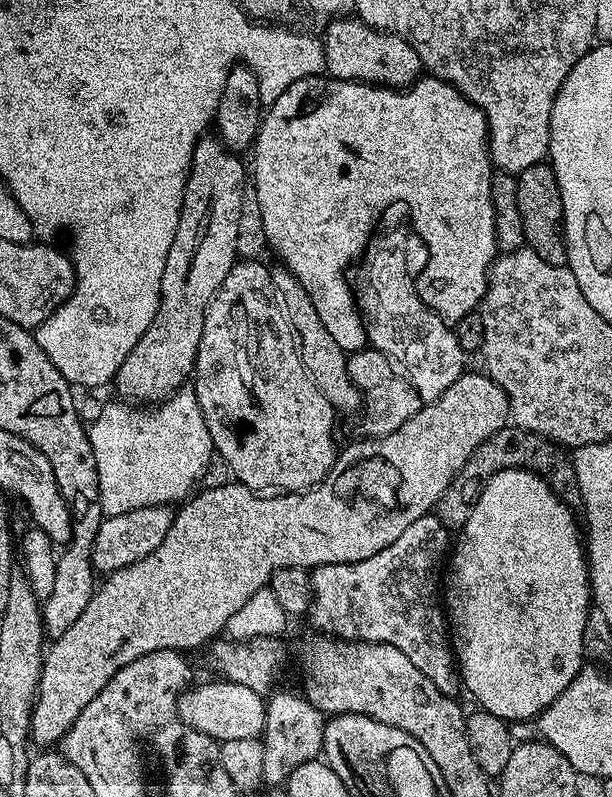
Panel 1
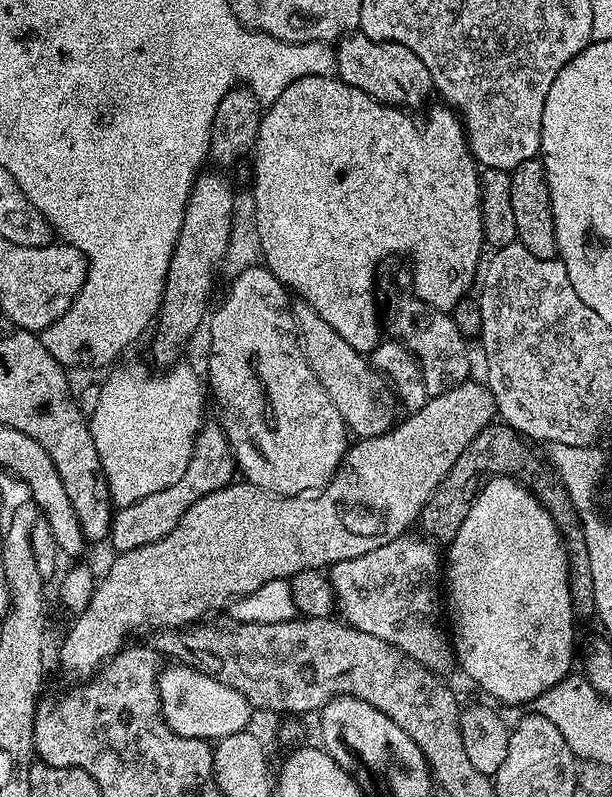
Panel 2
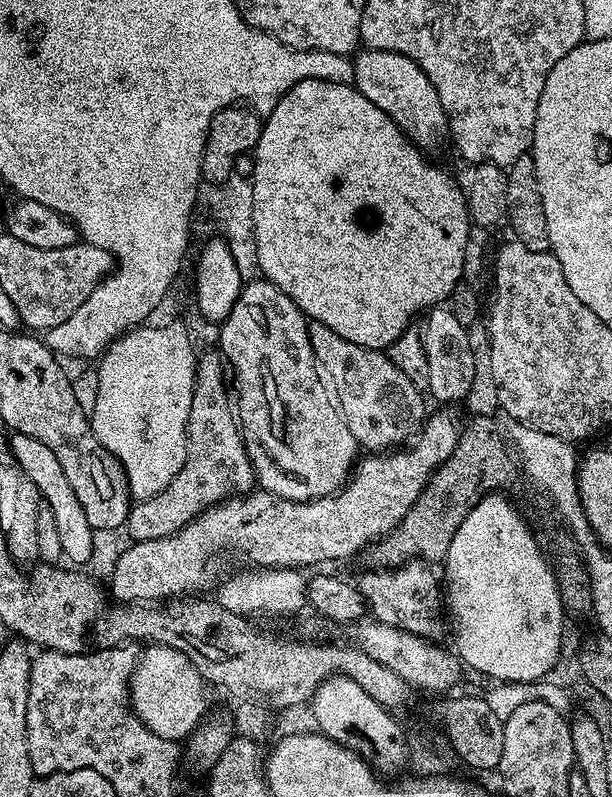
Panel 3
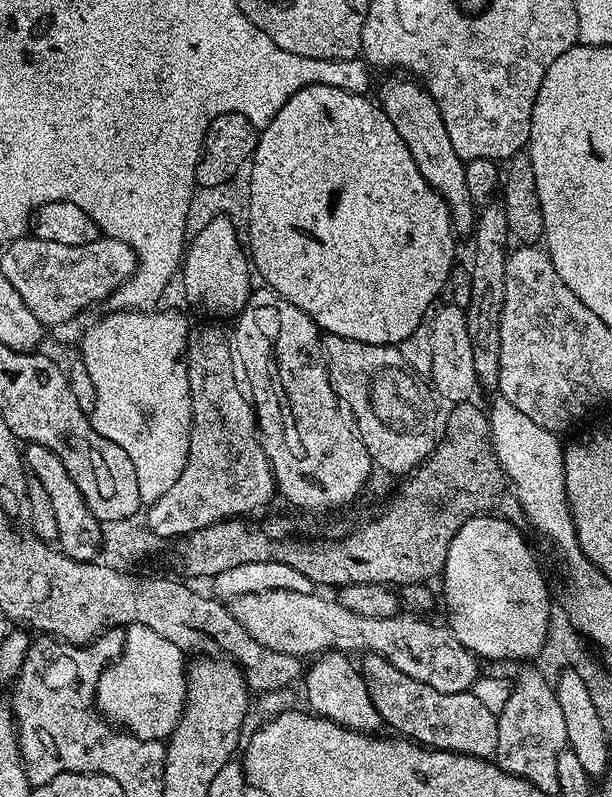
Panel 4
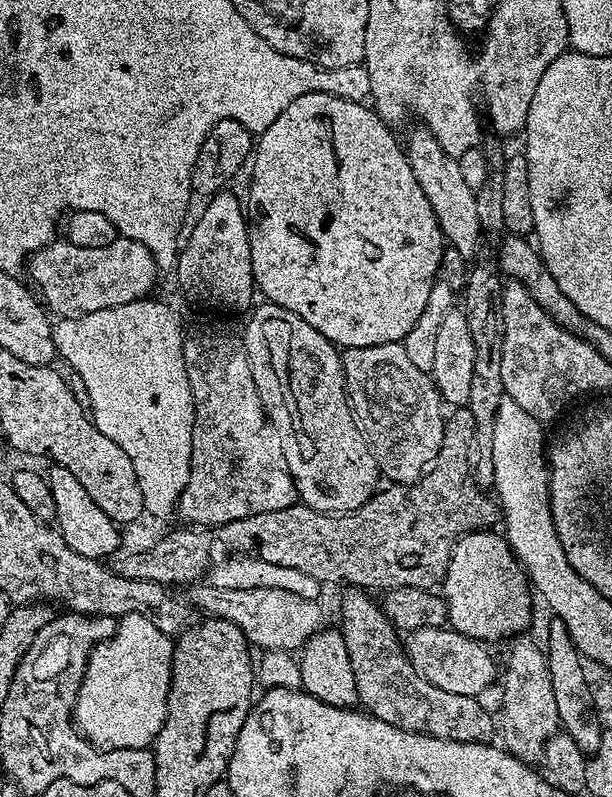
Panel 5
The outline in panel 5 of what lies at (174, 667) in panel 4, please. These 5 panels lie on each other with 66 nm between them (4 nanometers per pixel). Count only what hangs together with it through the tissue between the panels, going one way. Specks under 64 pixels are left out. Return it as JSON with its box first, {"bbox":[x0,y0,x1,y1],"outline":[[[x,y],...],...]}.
{"bbox":[72,612,173,750],"outline":[[[131,612],[125,616],[119,617],[118,623],[115,625],[114,631],[107,638],[101,639],[88,653],[88,664],[84,667],[84,677],[80,683],[80,689],[76,695],[76,704],[72,707],[72,719],[77,728],[84,733],[84,737],[95,744],[97,748],[103,750],[106,748],[148,748],[155,745],[158,730],[162,730],[162,726],[168,717],[168,695],[170,694],[170,682],[172,681],[172,649],[173,641],[162,630],[158,630],[158,626],[154,626],[154,622],[149,616],[143,616],[138,612]]]}

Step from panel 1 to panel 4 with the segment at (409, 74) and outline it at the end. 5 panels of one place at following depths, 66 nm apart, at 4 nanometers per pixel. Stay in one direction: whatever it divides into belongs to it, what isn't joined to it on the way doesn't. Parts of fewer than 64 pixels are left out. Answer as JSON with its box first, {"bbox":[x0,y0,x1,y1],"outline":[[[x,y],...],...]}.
{"bbox":[374,74,474,233],"outline":[[[400,74],[389,76],[392,77],[382,81],[380,89],[374,93],[375,99],[386,118],[394,122],[394,130],[402,134],[402,142],[406,142],[422,178],[426,178],[433,190],[448,203],[453,229],[457,233],[471,233],[474,228],[474,205],[464,181],[465,161],[460,160],[461,153],[450,142],[450,134],[448,127],[442,122],[442,114],[423,84]]]}

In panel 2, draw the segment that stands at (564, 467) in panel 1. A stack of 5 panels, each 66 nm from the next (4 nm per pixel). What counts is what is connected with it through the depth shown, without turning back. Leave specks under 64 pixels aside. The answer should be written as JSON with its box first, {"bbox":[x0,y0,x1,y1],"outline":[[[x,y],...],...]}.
{"bbox":[419,422,595,618],"outline":[[[503,422],[488,424],[478,434],[478,438],[474,438],[474,442],[470,442],[470,446],[462,450],[458,462],[450,466],[450,474],[446,474],[446,478],[436,487],[434,494],[420,511],[419,527],[424,527],[423,535],[433,541],[451,542],[461,529],[462,522],[466,522],[466,514],[469,513],[474,498],[487,480],[492,480],[496,476],[522,477],[524,487],[529,488],[540,499],[540,503],[551,512],[553,520],[563,533],[570,557],[569,586],[573,610],[580,618],[595,617],[594,574],[590,574],[590,554],[586,550],[586,537],[582,534],[582,518],[578,518],[578,510],[574,510],[574,502],[570,502],[570,494],[566,494],[566,486],[562,486],[556,469],[541,453],[539,456],[531,447],[535,448],[509,424]]]}

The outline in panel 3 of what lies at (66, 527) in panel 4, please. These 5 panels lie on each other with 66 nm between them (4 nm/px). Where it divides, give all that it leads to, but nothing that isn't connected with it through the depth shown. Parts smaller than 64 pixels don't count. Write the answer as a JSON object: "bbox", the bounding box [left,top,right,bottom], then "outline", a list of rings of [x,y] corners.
{"bbox":[10,433,94,566],"outline":[[[13,433],[10,438],[10,446],[13,456],[17,459],[20,466],[24,468],[36,484],[41,494],[41,499],[49,506],[54,514],[57,531],[59,533],[60,546],[64,551],[63,559],[76,566],[84,566],[88,559],[93,559],[94,553],[91,550],[92,529],[86,521],[85,511],[82,510],[82,504],[78,501],[62,471],[62,466],[58,463],[58,458],[44,442],[40,442],[30,435]]]}

